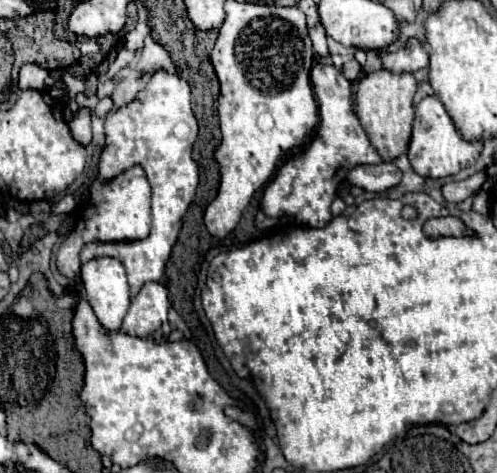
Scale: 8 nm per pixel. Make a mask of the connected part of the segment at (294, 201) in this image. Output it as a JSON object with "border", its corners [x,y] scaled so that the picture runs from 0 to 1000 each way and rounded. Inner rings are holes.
{"border":[[[632,137],[624,167],[640,209],[640,285],[624,298],[620,315],[600,319],[555,362],[551,378],[531,400],[527,446],[539,459],[592,455],[608,476],[648,480],[660,476],[660,467],[668,467],[672,459],[664,433],[676,421],[676,400],[700,370],[700,362],[728,345],[761,349],[769,336],[744,307],[720,247],[708,235],[704,171],[684,154],[684,146],[676,146],[672,137]]]}

